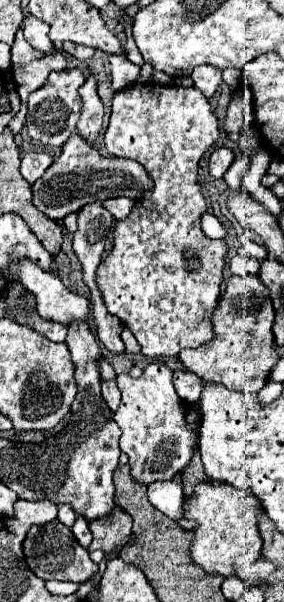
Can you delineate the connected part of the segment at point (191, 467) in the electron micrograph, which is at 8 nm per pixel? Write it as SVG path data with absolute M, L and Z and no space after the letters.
M194 448L194 456L190 460L190 464L180 472L180 480L182 480L182 486L184 486L184 496L192 496L194 494L194 488L198 486L198 482L212 482L204 468L202 468L202 462L200 462L200 456L198 456L198 448Z

